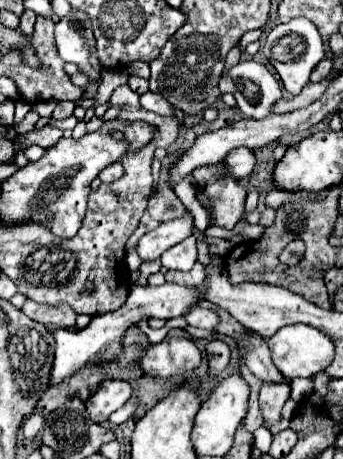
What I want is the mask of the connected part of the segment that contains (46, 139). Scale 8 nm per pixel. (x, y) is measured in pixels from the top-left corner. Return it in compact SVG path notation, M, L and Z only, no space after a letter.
M44 126L40 130L32 130L24 136L18 136L22 142L20 142L20 150L24 150L26 146L32 146L32 144L38 144L42 148L50 148L58 142L58 138L62 136L62 130L54 128L54 126Z

